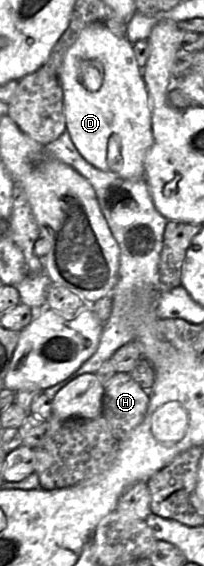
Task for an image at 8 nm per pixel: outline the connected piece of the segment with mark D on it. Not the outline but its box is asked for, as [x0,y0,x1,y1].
[59,22,153,178]

